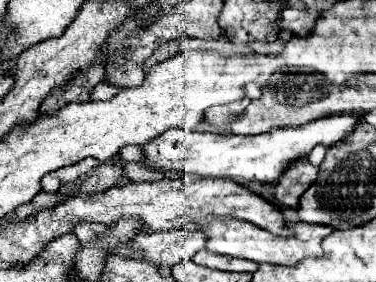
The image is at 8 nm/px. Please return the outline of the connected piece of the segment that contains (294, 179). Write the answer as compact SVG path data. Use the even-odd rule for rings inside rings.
M307 158L295 160L275 182L275 198L279 204L295 208L301 194L317 180L319 166L313 166Z

